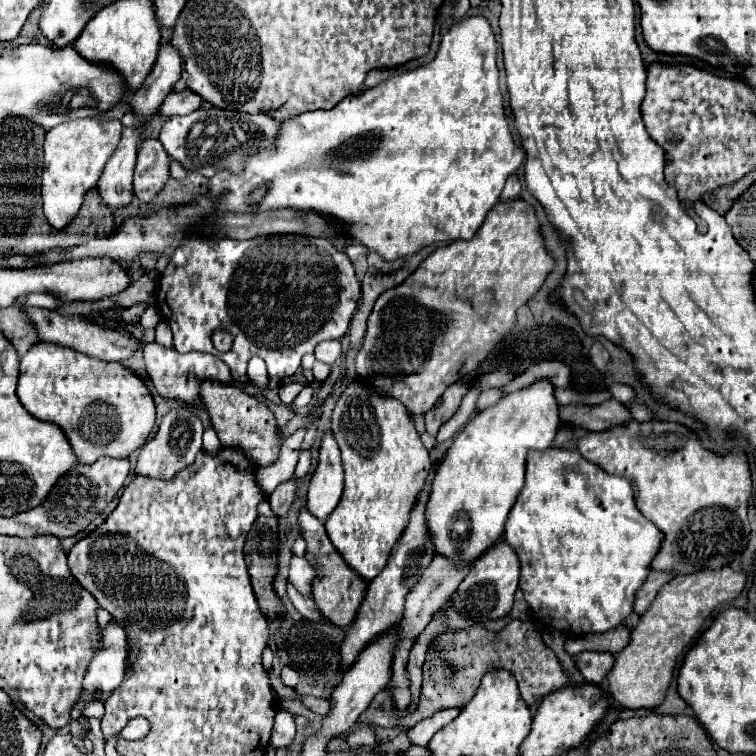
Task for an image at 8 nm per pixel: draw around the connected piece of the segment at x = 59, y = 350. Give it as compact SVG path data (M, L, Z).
M37 342L25 352L17 396L35 418L63 428L83 464L101 456L127 458L145 444L155 426L155 402L143 378L121 362L95 360L61 344Z

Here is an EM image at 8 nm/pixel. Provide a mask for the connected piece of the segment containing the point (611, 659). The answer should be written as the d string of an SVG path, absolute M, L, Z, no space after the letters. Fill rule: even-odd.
M581 652L575 658L579 672L583 674L585 682L603 684L605 676L615 664L615 656L611 652Z

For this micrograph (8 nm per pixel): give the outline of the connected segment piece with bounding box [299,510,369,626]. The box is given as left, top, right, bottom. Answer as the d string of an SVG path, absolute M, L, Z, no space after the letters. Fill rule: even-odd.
M303 510L299 516L299 526L301 526L303 536L307 540L307 560L317 570L317 580L313 582L313 600L315 600L317 608L337 626L351 624L355 620L365 596L367 596L369 582L363 580L353 568L347 568L347 562L337 552L337 548L331 544L321 520L317 520L307 510Z

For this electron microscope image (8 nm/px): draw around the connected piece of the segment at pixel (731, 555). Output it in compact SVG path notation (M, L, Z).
M631 420L627 426L581 436L577 440L577 450L605 472L627 478L633 486L637 508L665 534L663 546L651 564L653 570L673 570L677 574L689 574L705 566L721 568L735 562L745 550L751 532L747 522L747 506L751 498L751 470L745 452L729 452L723 456L717 452L709 452L701 444L697 432L689 430L679 422L659 420Z

